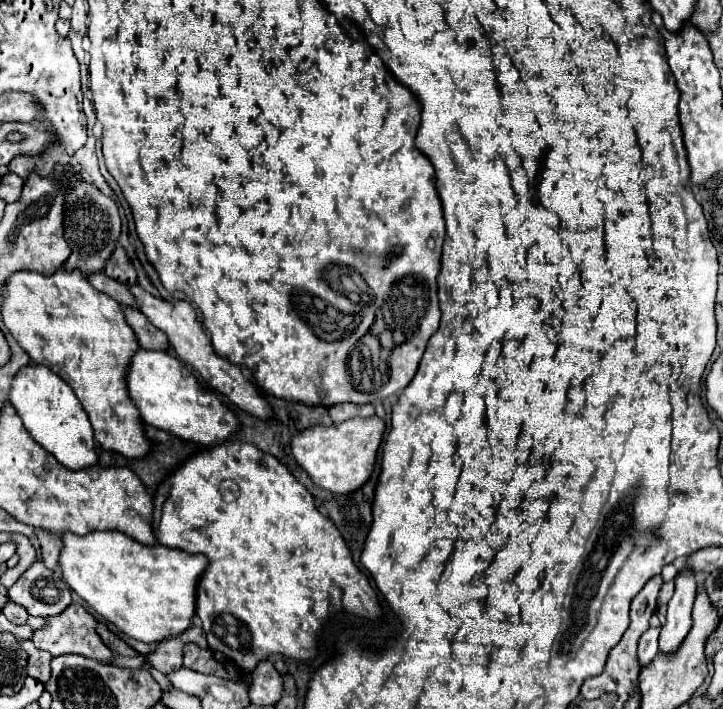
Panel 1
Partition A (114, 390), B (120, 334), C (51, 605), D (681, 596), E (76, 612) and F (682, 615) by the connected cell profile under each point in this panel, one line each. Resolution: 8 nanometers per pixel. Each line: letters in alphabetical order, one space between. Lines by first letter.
A B
C
D F
E

